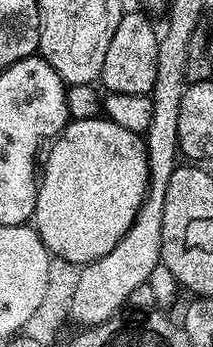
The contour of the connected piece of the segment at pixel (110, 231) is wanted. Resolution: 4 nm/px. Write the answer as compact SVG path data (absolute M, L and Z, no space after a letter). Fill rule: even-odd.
M102 115L95 119L70 121L69 124L57 134L52 144L48 146L47 154L48 153L49 158L47 158L46 161L44 158L43 172L39 177L37 202L35 203L32 224L35 226L37 233L43 239L43 243L47 246L50 254L52 254L54 258L62 257L63 260L70 261L73 267L80 267L91 263L95 259L99 259L103 255L107 255L107 251L111 251L111 247L115 247L115 243L119 243L119 239L123 239L123 235L127 235L131 223L135 223L137 213L145 203L145 193L149 190L149 168L147 167L145 143L142 134L127 131L127 127L119 127L119 123L115 123L109 120L108 117Z

